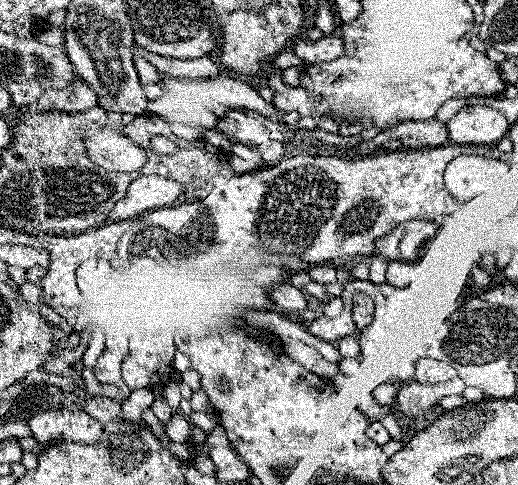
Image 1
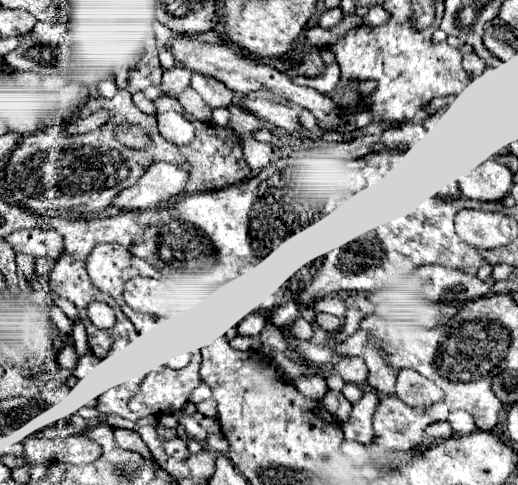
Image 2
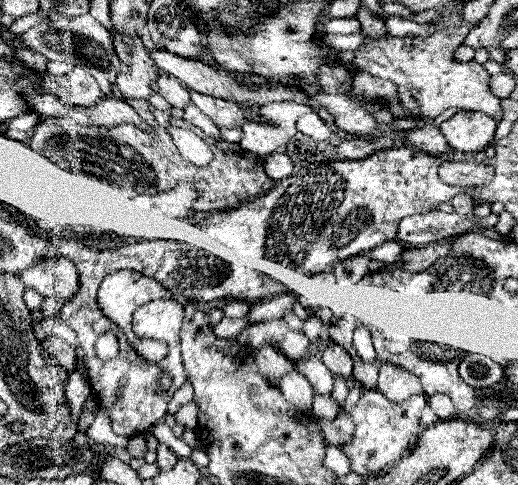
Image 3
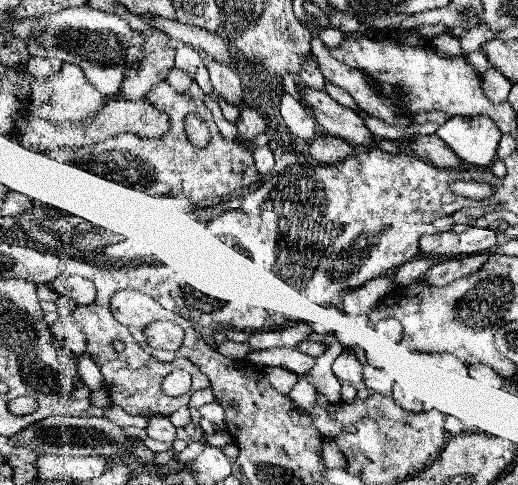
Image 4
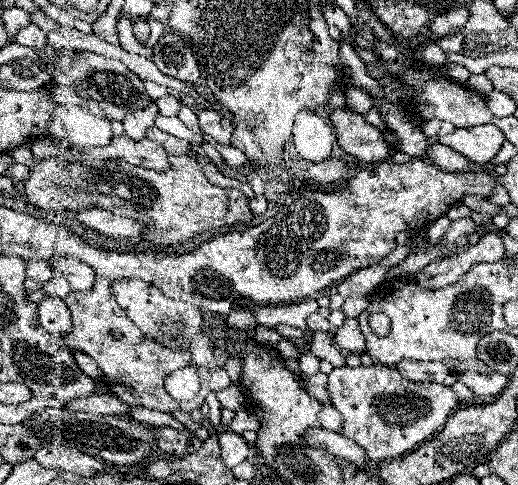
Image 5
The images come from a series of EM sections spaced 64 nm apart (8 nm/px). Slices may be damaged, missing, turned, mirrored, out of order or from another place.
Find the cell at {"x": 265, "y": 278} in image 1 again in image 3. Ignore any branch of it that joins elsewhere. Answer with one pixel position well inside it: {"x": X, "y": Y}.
{"x": 269, "y": 308}

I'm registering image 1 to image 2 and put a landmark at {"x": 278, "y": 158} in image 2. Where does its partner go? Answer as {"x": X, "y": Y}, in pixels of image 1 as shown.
{"x": 288, "y": 156}

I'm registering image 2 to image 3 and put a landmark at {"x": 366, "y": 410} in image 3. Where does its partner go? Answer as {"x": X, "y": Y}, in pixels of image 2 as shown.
{"x": 382, "y": 413}

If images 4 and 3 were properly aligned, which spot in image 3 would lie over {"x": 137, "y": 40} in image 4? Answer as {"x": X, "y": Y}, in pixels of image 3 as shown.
{"x": 124, "y": 59}

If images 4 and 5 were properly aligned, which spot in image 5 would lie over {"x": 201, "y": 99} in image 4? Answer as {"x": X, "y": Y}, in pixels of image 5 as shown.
{"x": 190, "y": 143}

